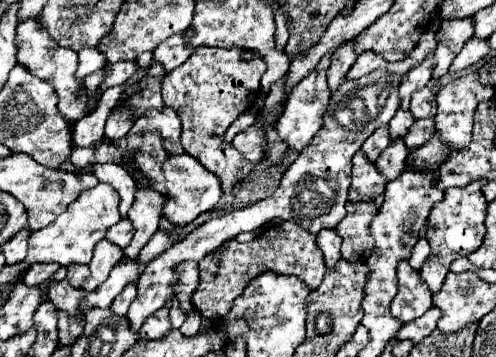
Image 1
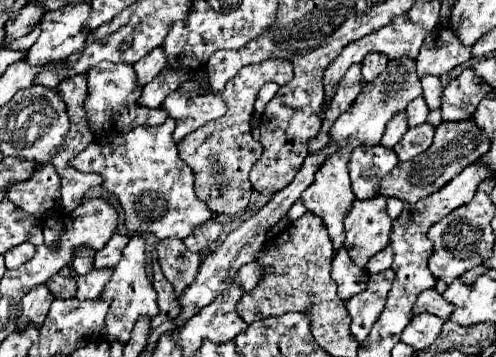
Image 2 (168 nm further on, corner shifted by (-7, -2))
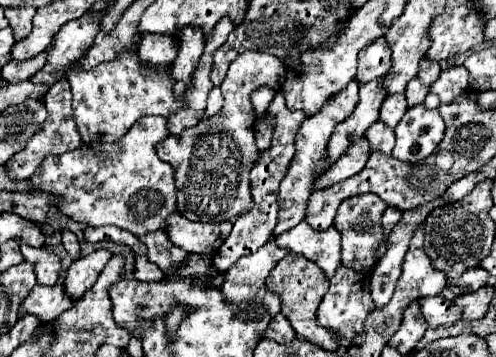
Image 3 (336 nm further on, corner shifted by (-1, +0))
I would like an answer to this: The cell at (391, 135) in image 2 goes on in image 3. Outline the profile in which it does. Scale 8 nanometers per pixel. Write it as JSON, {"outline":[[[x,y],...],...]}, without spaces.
{"outline":[[[405,95],[385,97],[385,101],[381,105],[381,121],[385,121],[385,125],[389,125],[389,127],[395,127],[401,121],[401,117],[405,115],[405,111],[407,111]]]}

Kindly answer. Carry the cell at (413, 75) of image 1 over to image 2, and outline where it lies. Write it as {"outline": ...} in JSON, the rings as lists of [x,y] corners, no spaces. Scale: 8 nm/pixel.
{"outline":[[[435,27],[435,31],[423,41],[419,57],[415,59],[417,75],[419,79],[423,79],[425,75],[443,77],[469,59],[471,51],[461,45],[451,27]]]}

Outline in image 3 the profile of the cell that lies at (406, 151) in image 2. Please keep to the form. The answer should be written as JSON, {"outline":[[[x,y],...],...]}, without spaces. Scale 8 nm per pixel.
{"outline":[[[425,105],[409,107],[403,119],[395,127],[397,143],[393,147],[393,157],[401,161],[421,161],[435,153],[445,133],[445,123],[439,109],[425,109]]]}

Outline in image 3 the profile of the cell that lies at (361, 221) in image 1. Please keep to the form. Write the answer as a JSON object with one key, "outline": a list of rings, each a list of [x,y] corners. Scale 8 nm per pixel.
{"outline":[[[357,195],[345,199],[335,215],[335,229],[343,237],[343,265],[355,269],[357,273],[369,277],[377,265],[377,249],[383,243],[383,227],[381,217],[387,209],[387,203],[381,201],[377,195]]]}

